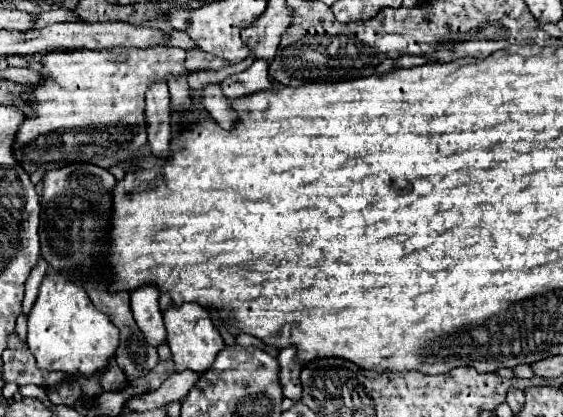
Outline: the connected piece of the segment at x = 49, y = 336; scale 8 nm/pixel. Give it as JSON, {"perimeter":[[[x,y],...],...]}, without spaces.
{"perimeter":[[[60,274],[46,276],[42,280],[38,300],[36,300],[36,304],[28,316],[28,348],[34,354],[38,368],[48,370],[48,372],[54,370],[54,372],[66,372],[70,376],[90,378],[98,370],[106,368],[106,364],[114,356],[118,344],[120,344],[118,328],[114,328],[114,324],[110,324],[110,318],[106,314],[102,314],[94,308],[86,290],[80,284],[74,284]]]}

